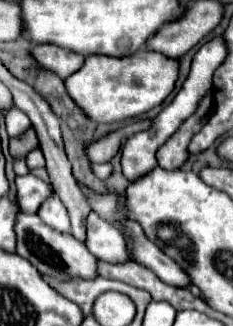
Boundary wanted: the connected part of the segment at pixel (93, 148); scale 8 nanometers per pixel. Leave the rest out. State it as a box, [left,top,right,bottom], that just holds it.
[88,135,120,163]

